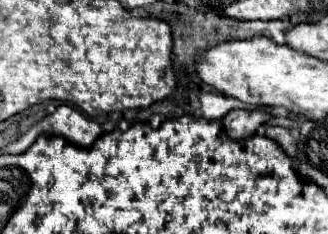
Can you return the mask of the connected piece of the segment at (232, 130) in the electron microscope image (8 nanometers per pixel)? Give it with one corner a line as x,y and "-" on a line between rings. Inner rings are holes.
231,110
223,116
223,128
229,134
229,138
233,140
245,140
255,136
255,130
265,124
269,120
269,114
261,112
261,110

